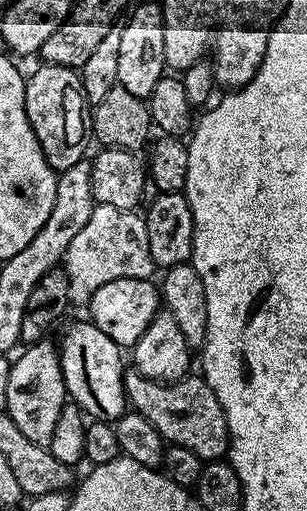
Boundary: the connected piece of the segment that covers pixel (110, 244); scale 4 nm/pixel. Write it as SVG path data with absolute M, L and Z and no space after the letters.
M101 203L90 213L90 221L70 241L62 264L64 276L68 279L68 298L73 304L87 304L92 294L109 281L122 277L131 279L152 279L154 264L150 257L148 224L143 214L136 211L114 209L114 205Z

